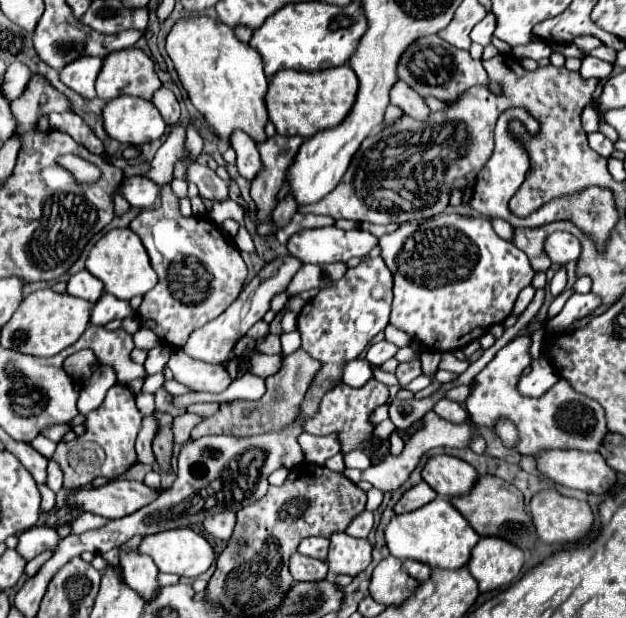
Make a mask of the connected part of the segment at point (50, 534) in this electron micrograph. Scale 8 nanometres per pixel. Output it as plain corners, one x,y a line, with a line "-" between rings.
36,525
36,527
26,529
20,535
16,551
30,561
38,553
42,553
42,551
48,551
48,549
54,551
54,549
58,549
58,541
62,541
62,537
58,537
58,531
54,527

